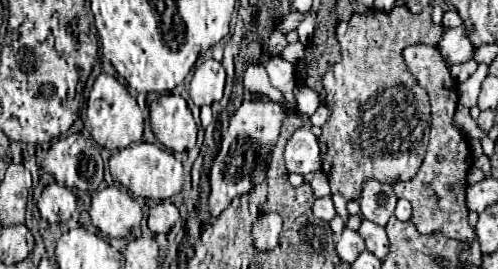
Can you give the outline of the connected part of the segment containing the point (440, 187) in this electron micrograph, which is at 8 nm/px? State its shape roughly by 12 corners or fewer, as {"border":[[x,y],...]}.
{"border":[[429,45],[403,53],[431,101],[421,169],[393,185],[419,233],[473,241],[457,83]]}

